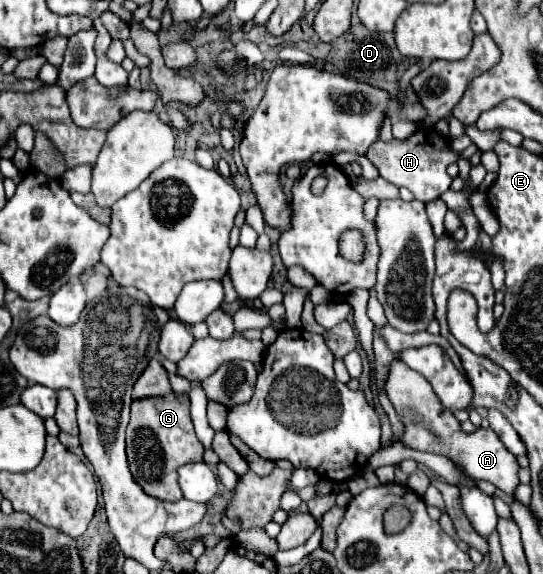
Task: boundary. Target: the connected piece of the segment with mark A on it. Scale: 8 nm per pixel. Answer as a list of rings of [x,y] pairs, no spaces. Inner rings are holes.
[[[398,359],[392,361],[390,377],[386,383],[386,395],[398,413],[402,413],[402,409],[414,409],[414,413],[418,413],[418,417],[422,419],[422,421],[406,425],[404,443],[408,447],[444,455],[444,457],[452,459],[474,481],[488,481],[496,489],[506,493],[512,501],[518,501],[514,493],[516,493],[516,487],[520,485],[520,479],[518,479],[520,465],[518,465],[516,457],[502,445],[502,441],[498,439],[498,435],[492,429],[478,429],[474,433],[464,433],[460,429],[460,423],[456,421],[456,417],[452,415],[452,411],[442,407],[442,403],[438,401],[438,397],[434,395],[434,391],[430,387],[430,383],[420,373],[408,369]]]

